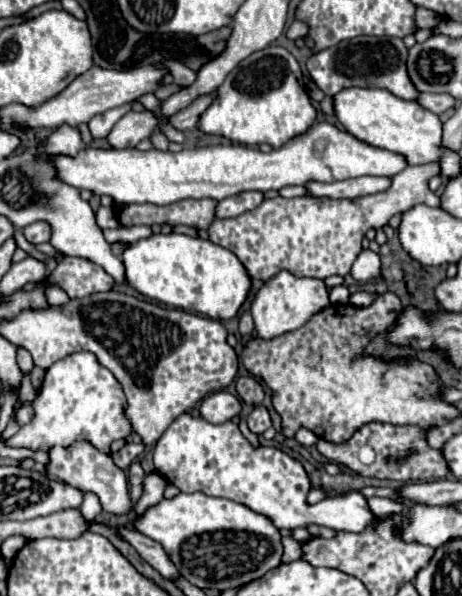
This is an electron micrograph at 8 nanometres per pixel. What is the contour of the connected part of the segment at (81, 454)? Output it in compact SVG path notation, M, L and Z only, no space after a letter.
M76 442L68 448L54 446L50 450L50 464L48 464L46 470L48 470L50 478L62 480L62 482L66 482L66 484L70 484L78 490L84 490L84 492L94 492L100 498L102 508L110 514L122 516L122 514L128 514L132 510L132 500L130 500L130 494L128 494L126 474L120 468L114 466L114 462L108 454L98 452L88 442Z

